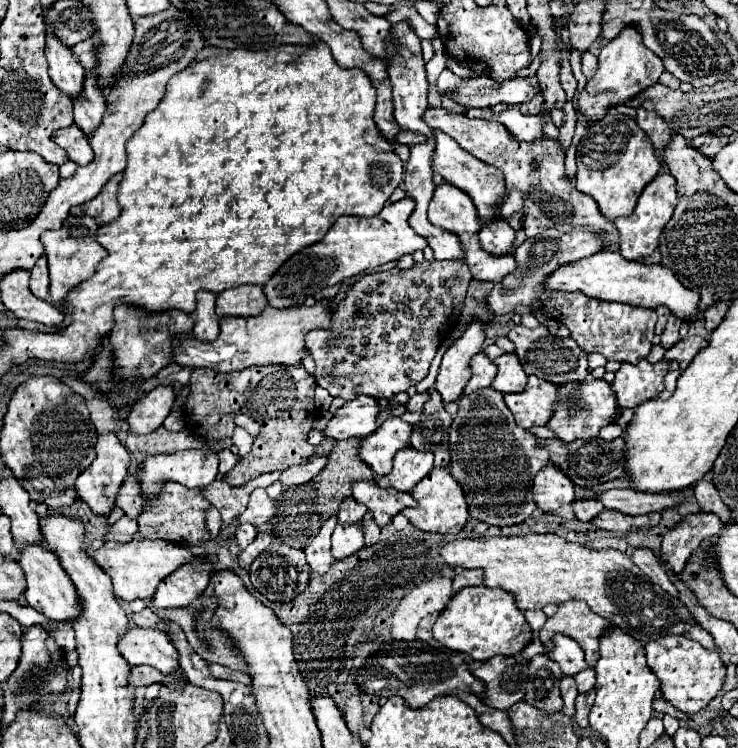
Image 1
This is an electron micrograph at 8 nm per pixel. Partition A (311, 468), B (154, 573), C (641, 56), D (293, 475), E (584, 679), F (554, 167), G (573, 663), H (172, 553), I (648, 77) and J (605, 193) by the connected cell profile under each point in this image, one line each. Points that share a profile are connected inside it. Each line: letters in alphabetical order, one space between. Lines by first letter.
A D
B H
C I
E
F
G
J

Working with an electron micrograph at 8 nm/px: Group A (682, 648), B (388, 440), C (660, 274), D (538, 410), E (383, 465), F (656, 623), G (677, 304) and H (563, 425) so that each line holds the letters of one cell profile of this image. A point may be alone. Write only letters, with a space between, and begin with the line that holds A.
A
B E
C G
D
F
H

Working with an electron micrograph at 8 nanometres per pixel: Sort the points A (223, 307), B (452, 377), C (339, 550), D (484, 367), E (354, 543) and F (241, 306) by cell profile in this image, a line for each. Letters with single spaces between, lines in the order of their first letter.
A F
B
C E
D

